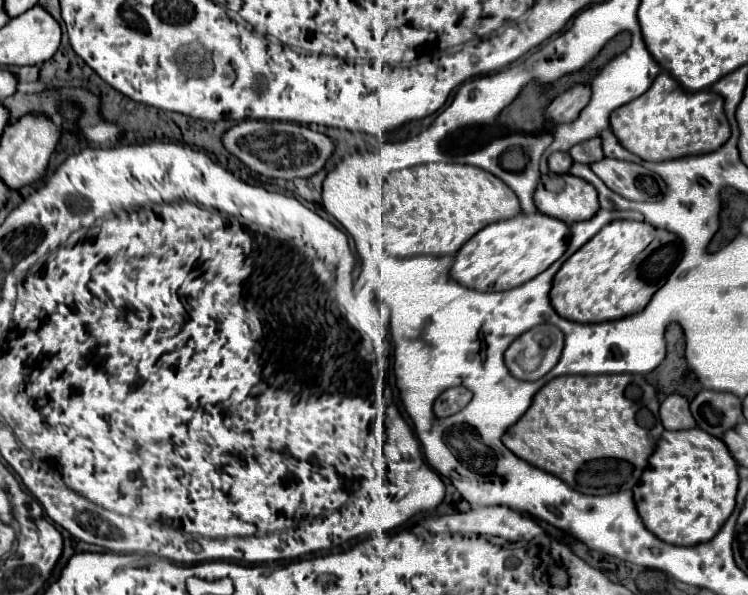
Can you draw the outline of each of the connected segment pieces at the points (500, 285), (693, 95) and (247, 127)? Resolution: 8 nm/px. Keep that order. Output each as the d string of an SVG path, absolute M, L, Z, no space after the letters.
M535 212L533 216L519 214L509 220L501 220L485 226L477 232L463 248L455 254L451 266L451 278L465 288L479 292L503 292L525 284L543 270L547 270L555 260L567 250L569 226L557 218Z
M661 72L643 96L613 112L611 130L623 148L647 162L709 154L721 148L731 136L731 128L723 112L723 98L709 90L685 92L685 88L681 88L681 84L677 84L677 80L667 72Z
M243 120L235 124L221 136L221 142L225 150L237 156L249 170L267 178L283 180L313 176L325 166L327 158L333 154L335 148L329 136L313 132L307 126L293 122L261 122L261 120Z

